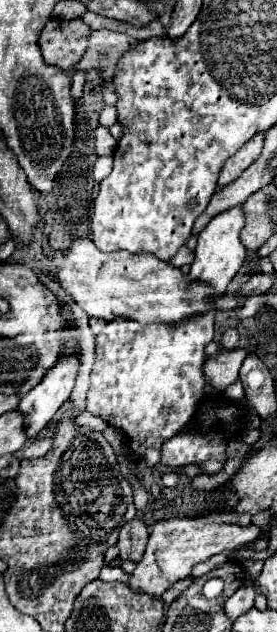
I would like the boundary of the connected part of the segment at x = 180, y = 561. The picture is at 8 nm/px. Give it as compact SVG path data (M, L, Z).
M209 515L197 517L171 517L153 525L147 549L143 559L137 563L135 571L131 573L129 587L135 593L145 593L151 597L161 597L175 581L185 579L191 575L191 569L197 563L207 561L209 557L241 547L251 545L259 537L261 529L257 525L241 527L241 525L215 525Z

